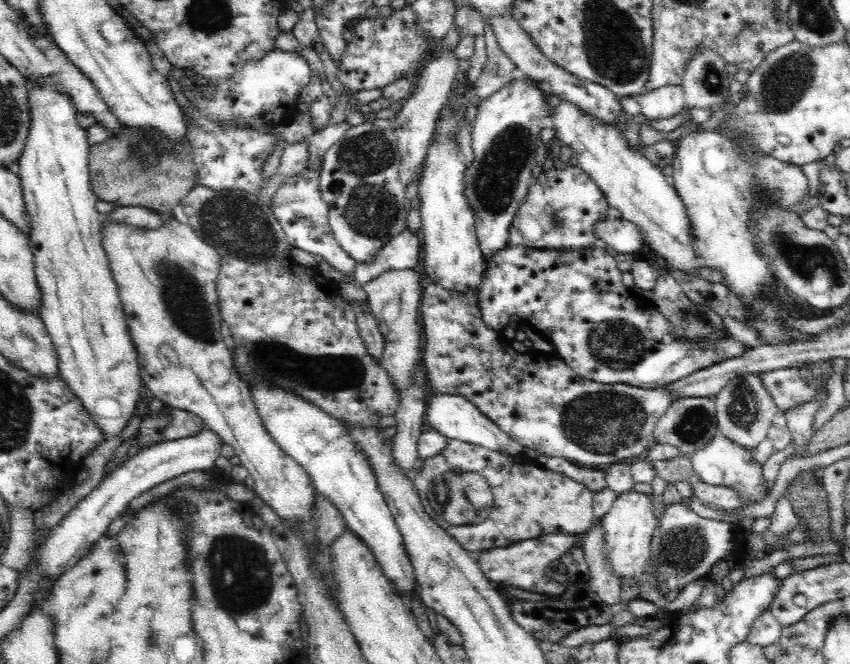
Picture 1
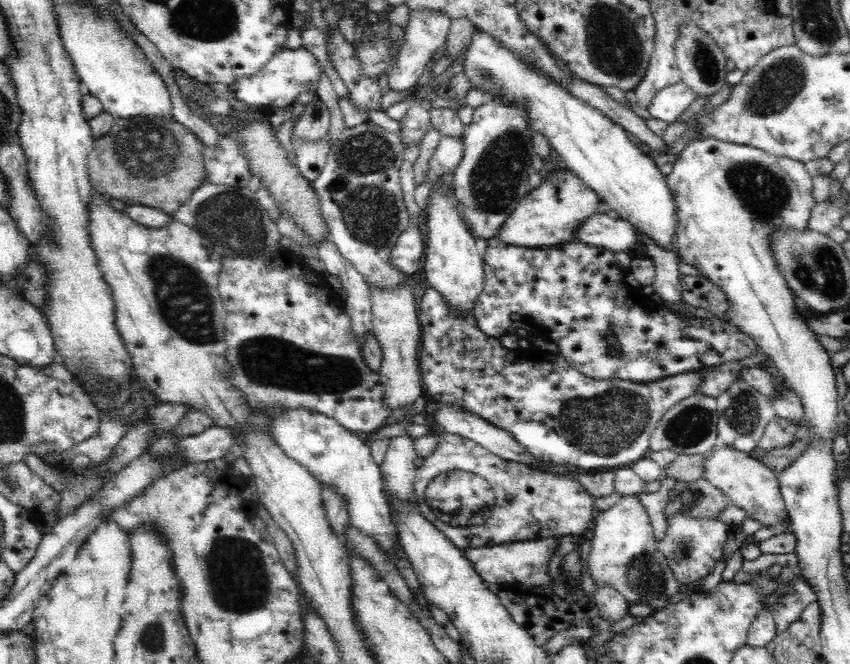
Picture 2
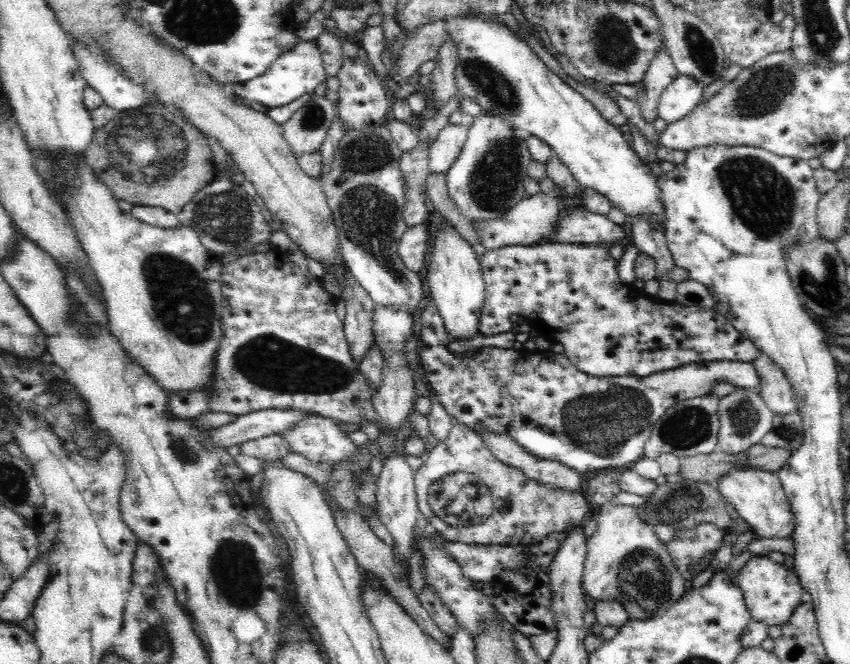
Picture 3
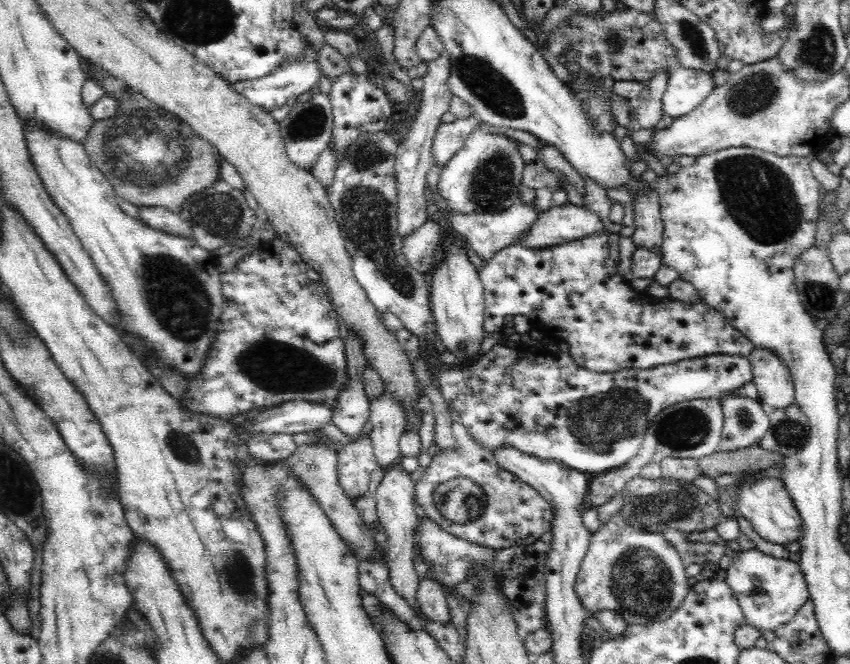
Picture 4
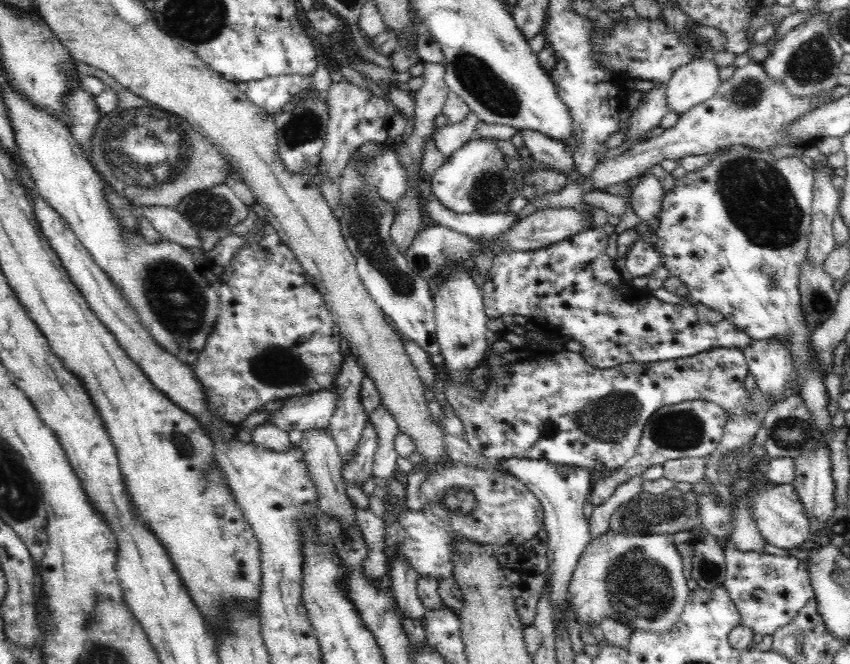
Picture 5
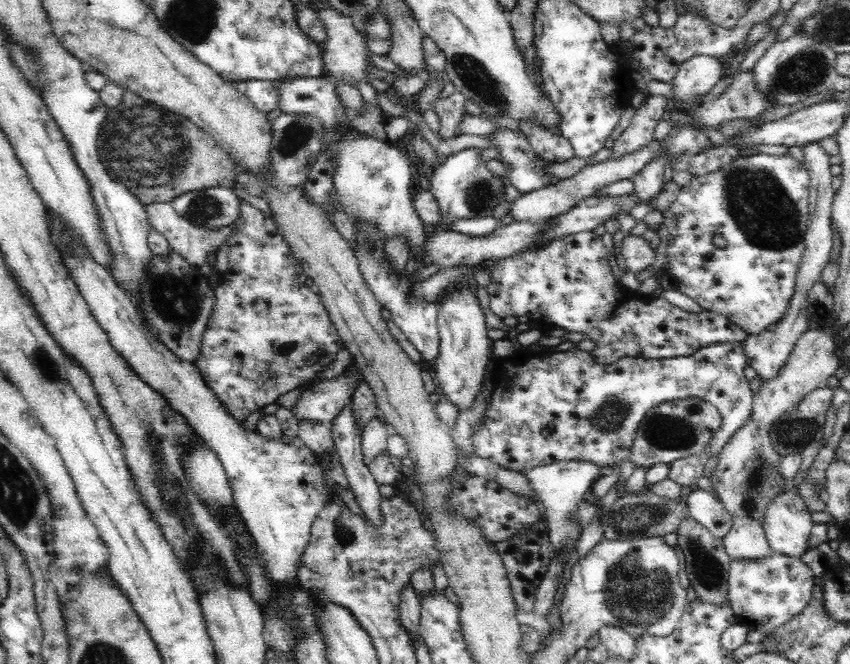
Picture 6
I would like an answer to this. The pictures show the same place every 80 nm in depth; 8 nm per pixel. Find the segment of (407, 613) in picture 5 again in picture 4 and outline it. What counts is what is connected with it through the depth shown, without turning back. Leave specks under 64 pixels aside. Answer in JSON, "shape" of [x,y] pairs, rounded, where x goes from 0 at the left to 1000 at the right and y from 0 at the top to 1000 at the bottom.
{"shape":[[[469,697],[461,700],[453,708],[452,720],[447,726],[440,745],[444,759],[444,776],[448,791],[455,801],[455,824],[453,828],[454,846],[458,854],[458,877],[461,887],[467,892],[479,908],[479,913],[488,922],[488,926],[496,925],[496,916],[489,902],[495,872],[487,854],[487,789],[489,789],[489,771],[485,742],[488,730],[482,721],[482,712],[476,709]]]}

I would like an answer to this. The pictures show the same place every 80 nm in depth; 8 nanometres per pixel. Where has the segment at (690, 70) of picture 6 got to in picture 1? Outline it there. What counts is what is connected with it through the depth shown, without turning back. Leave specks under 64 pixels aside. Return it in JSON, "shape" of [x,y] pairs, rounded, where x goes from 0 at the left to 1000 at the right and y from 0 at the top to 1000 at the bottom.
{"shape":[[[784,128],[751,143],[755,172],[769,181],[784,181],[800,172],[807,161],[807,142],[802,128]]]}

